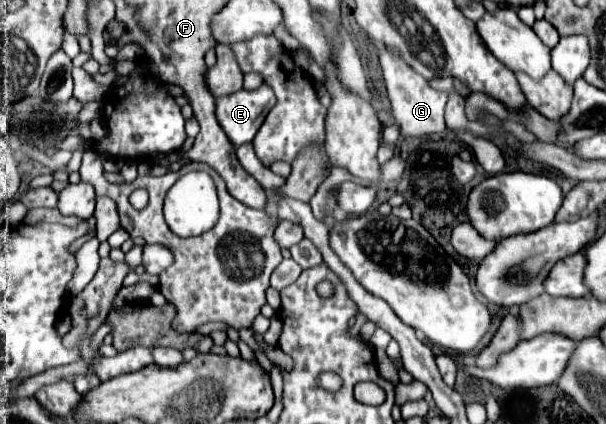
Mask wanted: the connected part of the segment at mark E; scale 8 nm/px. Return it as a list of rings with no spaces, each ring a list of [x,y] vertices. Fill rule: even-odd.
[[[267,84],[257,90],[239,90],[217,100],[217,122],[233,146],[251,142],[267,112],[275,106],[275,94]]]

